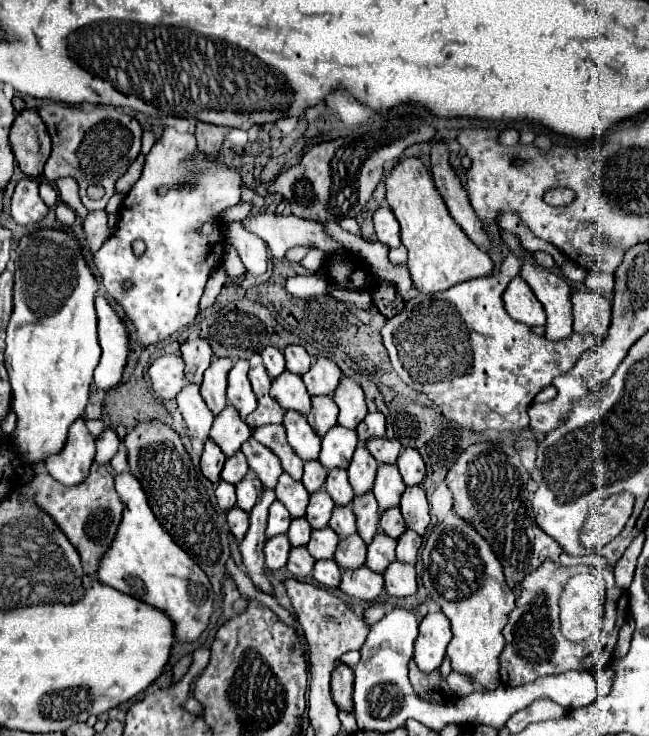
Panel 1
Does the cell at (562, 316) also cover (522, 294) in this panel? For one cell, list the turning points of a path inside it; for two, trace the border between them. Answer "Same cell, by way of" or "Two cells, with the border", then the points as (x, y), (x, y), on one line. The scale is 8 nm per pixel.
Two cells, with the border (519, 275), (528, 283), (538, 301), (544, 306), (545, 316), (547, 317), (545, 325)

